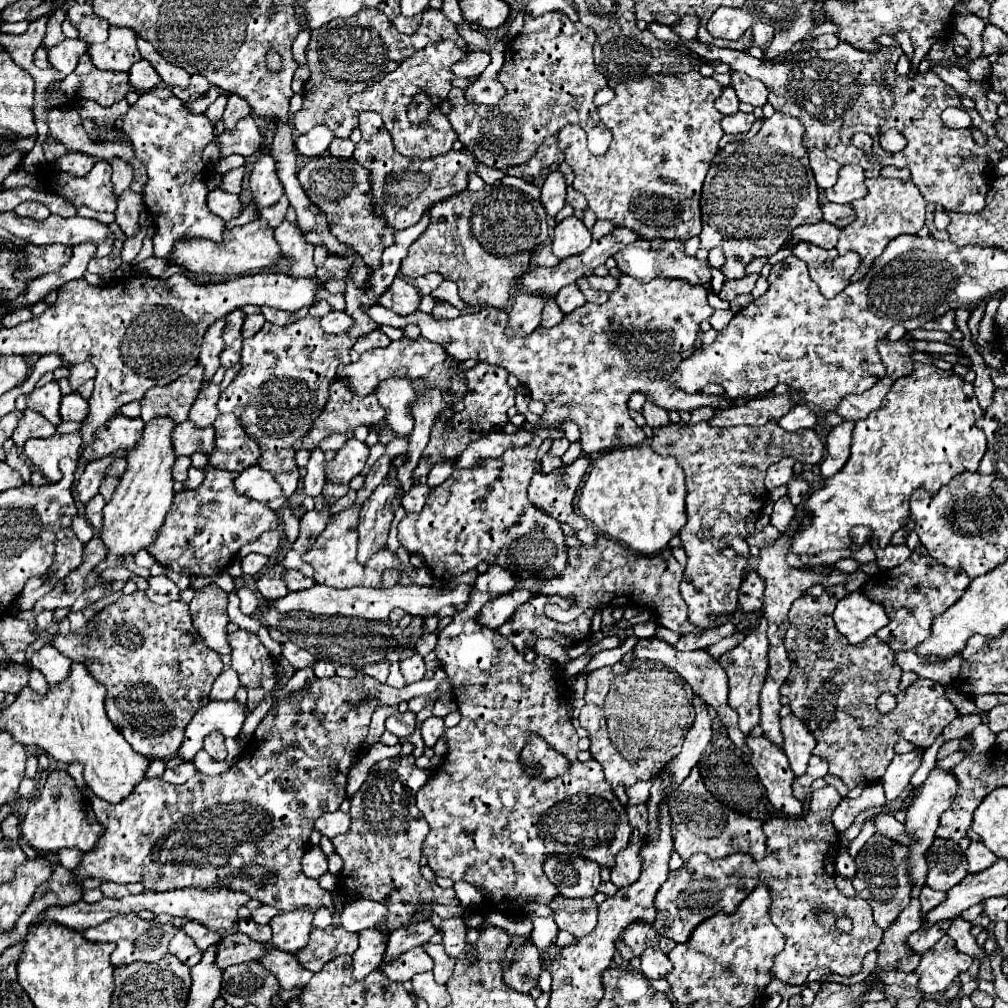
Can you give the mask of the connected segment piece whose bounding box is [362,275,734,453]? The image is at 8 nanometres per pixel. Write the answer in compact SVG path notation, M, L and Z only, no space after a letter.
M622 275L620 277L620 287L616 289L616 291L612 291L610 293L610 299L604 303L604 305L592 305L592 303L586 303L586 305L582 305L580 309L576 309L576 311L572 311L570 315L564 315L564 321L560 323L560 325L556 325L556 327L552 327L552 329L544 329L544 327L536 327L530 335L526 335L526 337L508 337L506 335L506 327L508 327L508 313L506 311L496 311L494 307L486 307L486 309L482 309L482 311L476 311L476 313L466 313L466 315L462 315L462 317L458 317L458 319L454 319L454 321L436 321L432 315L428 315L428 313L420 313L420 311L416 311L416 313L412 313L412 315L407 316L399 316L388 308L374 305L372 307L362 307L364 311L368 314L368 316L376 323L382 325L389 325L395 328L404 328L408 324L418 323L420 325L420 329L422 329L422 335L428 339L428 341L436 341L436 343L440 343L440 345L444 345L444 349L456 359L456 361L466 361L466 359L474 359L474 361L486 361L486 363L496 363L496 365L500 365L502 369L506 369L508 373L512 373L512 375L516 375L518 377L518 381L520 381L520 385L522 387L526 387L528 391L530 391L530 397L532 399L540 399L540 401L544 401L546 403L546 413L540 417L542 419L542 425L536 425L536 427L546 427L546 425L554 425L554 423L562 423L562 421L566 421L566 419L572 419L572 421L576 421L578 423L578 427L580 427L580 439L582 439L582 451L584 453L598 453L598 451L602 451L602 449L616 449L616 447L632 447L632 445L640 445L644 439L646 439L646 435L643 432L642 428L638 427L636 423L634 423L634 419L630 417L630 409L628 409L628 399L630 399L630 395L632 393L636 393L636 391L640 391L640 393L644 393L646 397L652 397L652 401L654 401L654 405L660 405L662 409L680 409L680 411L696 411L696 409L700 409L700 407L716 407L716 409L726 409L726 407L732 407L734 403L732 403L732 399L728 399L726 395L704 395L702 391L696 391L696 393L686 393L686 391L682 391L682 389L678 389L676 387L676 383L672 381L672 375L674 375L674 371L678 369L678 365L682 363L682 353L684 351L690 351L690 349L694 349L694 343L696 343L696 339L698 339L698 335L700 335L700 323L702 321L708 321L710 317L712 317L712 313L714 313L714 309L710 307L710 303L708 303L708 299L706 299L706 291L704 291L704 287L702 285L692 285L692 283L688 283L688 281L684 281L684 279L652 279L650 283L640 283L640 281L636 281L634 277L628 277L628 275Z

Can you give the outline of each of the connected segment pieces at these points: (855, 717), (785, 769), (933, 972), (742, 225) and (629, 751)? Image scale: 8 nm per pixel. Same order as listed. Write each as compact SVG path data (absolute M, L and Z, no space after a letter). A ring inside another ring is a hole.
M832 585L824 589L820 597L804 595L792 603L792 609L788 613L790 629L786 633L786 649L792 661L792 671L782 683L780 691L790 699L792 713L800 717L816 737L818 743L814 747L814 755L824 757L830 763L830 773L840 777L848 785L848 789L854 789L856 785L876 783L884 775L886 767L894 759L894 745L900 737L914 745L924 745L926 749L932 745L936 735L940 735L942 729L954 717L958 717L958 711L946 697L946 687L932 679L918 679L908 687L908 691L900 691L900 667L894 661L892 649L878 637L866 639L858 645L850 645L832 621L832 611L836 603L844 597L844 585ZM880 693L892 693L896 697L894 711L882 715L876 709L876 699L880 697Z
M748 737L746 743L752 749L750 761L758 771L762 785L766 787L772 807L788 817L802 815L802 803L792 795L794 773L786 755L764 737Z
M944 935L934 947L930 947L916 969L920 975L920 991L922 993L938 993L944 991L960 971L966 971L972 965L972 957L960 953L948 935Z
M776 111L764 121L754 139L728 143L714 155L700 199L700 249L720 247L724 251L726 263L720 271L726 279L746 277L746 265L752 259L774 255L790 241L796 227L822 219L818 185L810 169L808 149L802 145L802 135L804 125L796 117Z
M640 661L634 665L614 665L610 669L596 669L588 673L588 691L586 705L580 711L580 727L588 731L590 751L594 759L602 765L606 781L616 789L624 785L626 789L638 781L650 781L658 775L666 763L676 757L682 749L682 741L694 721L694 703L688 685L678 673L672 673L668 667L654 661Z

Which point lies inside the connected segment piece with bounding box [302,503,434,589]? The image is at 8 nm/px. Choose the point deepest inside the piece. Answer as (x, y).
(333, 554)

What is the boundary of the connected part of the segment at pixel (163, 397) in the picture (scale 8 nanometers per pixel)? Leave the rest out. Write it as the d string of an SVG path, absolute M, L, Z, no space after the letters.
M194 365L180 381L172 381L172 385L148 389L142 403L142 421L148 423L158 417L172 417L174 423L184 423L188 419L188 411L192 401L196 401L200 393L200 385L204 379L204 367Z

